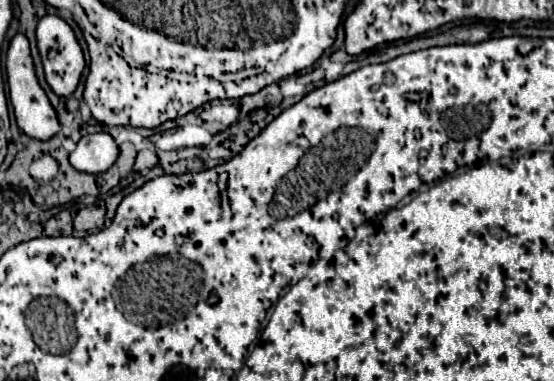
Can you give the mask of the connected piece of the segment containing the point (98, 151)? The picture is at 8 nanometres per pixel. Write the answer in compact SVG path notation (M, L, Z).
M106 132L86 134L80 138L76 150L70 154L70 164L88 174L106 172L118 158L118 146Z

